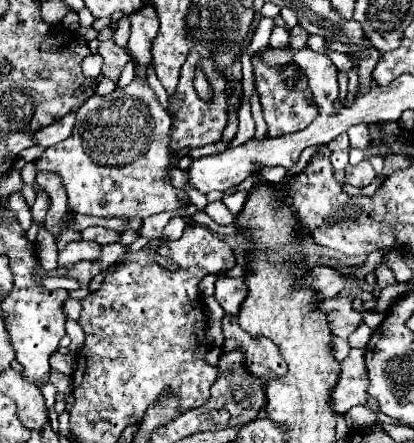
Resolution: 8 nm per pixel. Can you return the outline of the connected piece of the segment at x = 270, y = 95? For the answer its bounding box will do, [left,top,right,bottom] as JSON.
[252,55,318,137]

